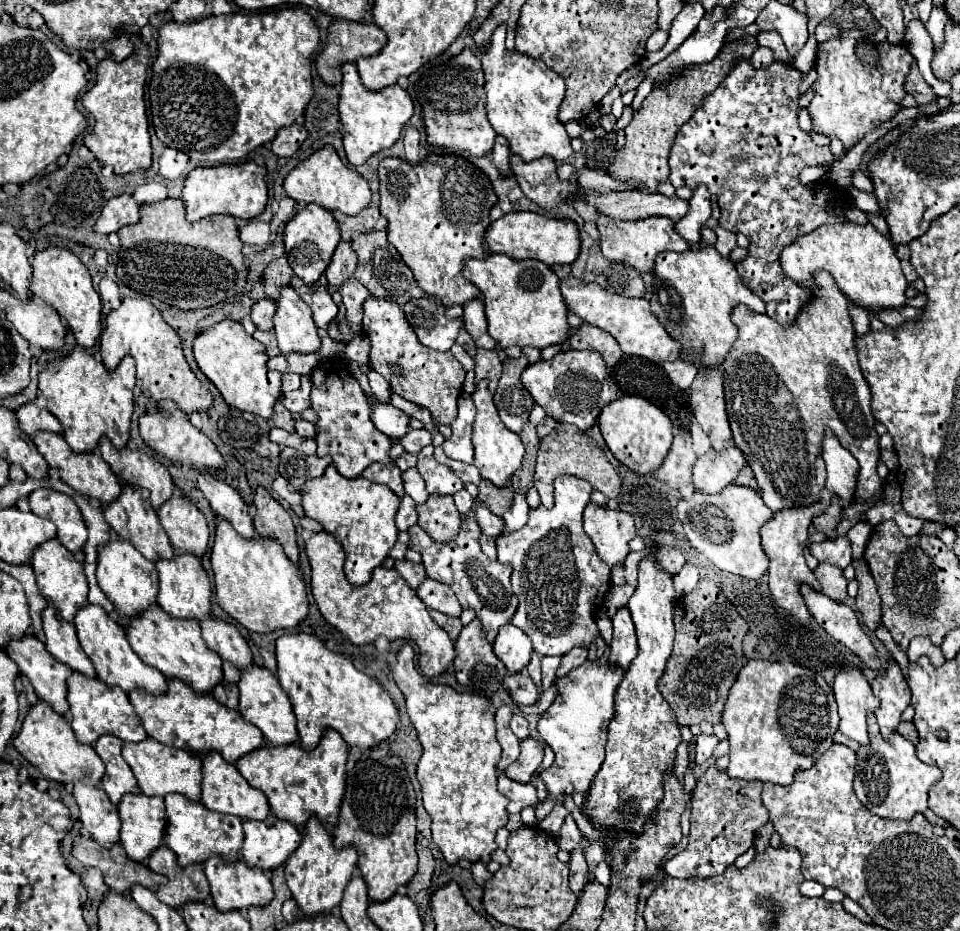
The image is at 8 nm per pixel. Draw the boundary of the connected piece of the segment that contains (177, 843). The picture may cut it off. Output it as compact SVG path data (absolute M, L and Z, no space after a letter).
M177 793L165 797L165 809L165 845L177 855L179 867L187 867L191 863L205 863L211 855L221 857L225 863L233 863L239 859L239 849L243 845L241 821L235 821L235 817L223 817L223 813L211 813L209 809L203 809L201 803L187 801Z

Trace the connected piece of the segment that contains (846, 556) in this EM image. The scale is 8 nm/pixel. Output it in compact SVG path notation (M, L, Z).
M837 537L837 539L825 539L821 543L811 543L809 551L813 557L819 559L819 563L831 563L839 569L845 569L851 565L851 543L847 537Z

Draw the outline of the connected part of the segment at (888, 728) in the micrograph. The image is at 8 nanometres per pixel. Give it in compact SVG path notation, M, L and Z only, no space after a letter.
M889 663L889 667L879 673L873 683L873 693L879 697L881 705L875 709L875 717L881 729L883 737L891 737L891 733L897 729L899 725L899 717L905 711L905 707L909 705L911 693L907 687L907 681L899 669L897 663Z

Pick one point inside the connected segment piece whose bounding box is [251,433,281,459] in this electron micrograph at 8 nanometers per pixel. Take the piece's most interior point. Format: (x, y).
(264, 447)

